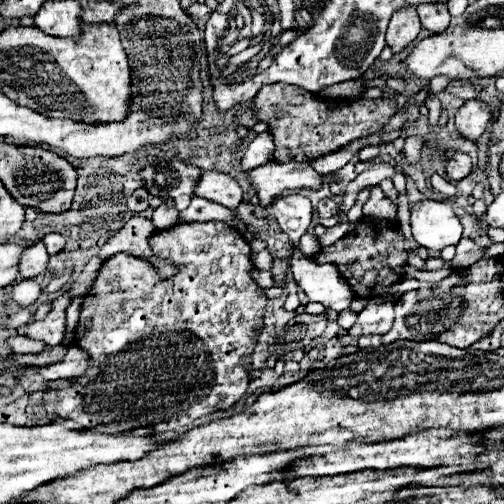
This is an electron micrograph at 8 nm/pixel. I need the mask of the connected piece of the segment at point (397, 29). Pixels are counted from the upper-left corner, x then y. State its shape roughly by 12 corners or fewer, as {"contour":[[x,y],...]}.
{"contour":[[402,8],[390,20],[386,44],[400,54],[420,34],[414,8]]}

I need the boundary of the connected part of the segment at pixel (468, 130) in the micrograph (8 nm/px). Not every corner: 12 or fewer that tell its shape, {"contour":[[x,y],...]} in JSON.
{"contour":[[468,100],[454,124],[462,138],[476,142],[492,120],[490,108]]}

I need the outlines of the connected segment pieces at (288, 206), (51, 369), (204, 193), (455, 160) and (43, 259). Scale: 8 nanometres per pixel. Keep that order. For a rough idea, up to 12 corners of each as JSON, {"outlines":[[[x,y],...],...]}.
{"outlines":[[[282,196],[268,210],[296,244],[312,206],[306,196]],[[76,344],[62,360],[40,367],[46,381],[78,378],[88,354]],[[202,172],[194,196],[226,208],[242,202],[242,188],[222,172]],[[456,152],[446,162],[448,180],[462,180],[472,170],[468,154]],[[38,242],[22,252],[18,270],[34,278],[48,266],[48,252]]]}

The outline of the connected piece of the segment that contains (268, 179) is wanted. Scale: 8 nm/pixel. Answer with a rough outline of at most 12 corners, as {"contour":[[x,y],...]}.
{"contour":[[268,162],[248,172],[262,206],[284,190],[320,190],[310,162]]}

